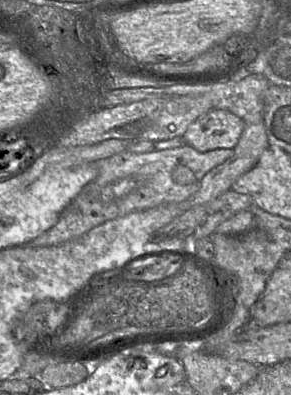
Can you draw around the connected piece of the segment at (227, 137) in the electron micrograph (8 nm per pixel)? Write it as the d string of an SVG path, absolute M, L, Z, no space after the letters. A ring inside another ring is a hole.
M213 109L190 124L182 141L200 152L233 149L244 127L244 120L234 113Z

